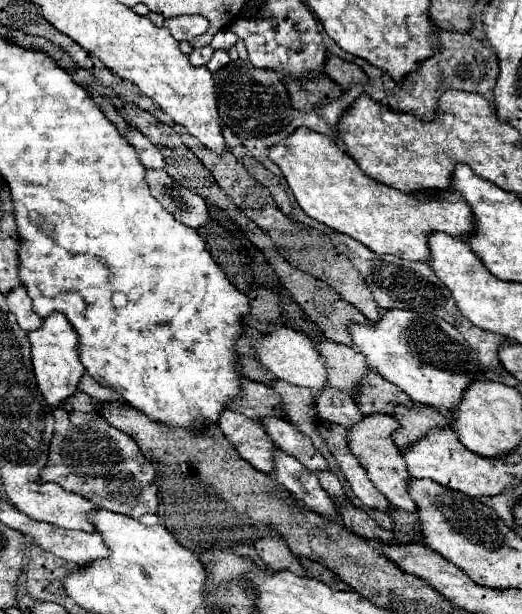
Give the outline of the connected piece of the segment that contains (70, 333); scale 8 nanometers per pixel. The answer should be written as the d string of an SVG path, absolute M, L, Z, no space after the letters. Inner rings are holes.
M53 312L47 318L43 318L41 328L35 332L27 332L27 342L31 346L31 362L37 378L37 386L47 400L49 406L59 406L65 398L69 398L73 392L77 392L77 382L81 374L85 372L83 364L77 356L77 334L67 322L67 318L61 312Z

